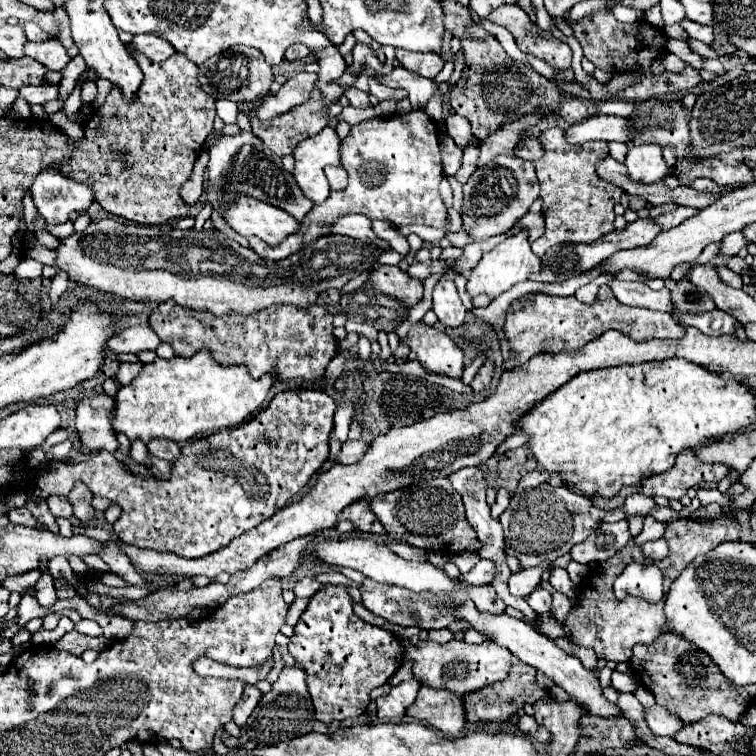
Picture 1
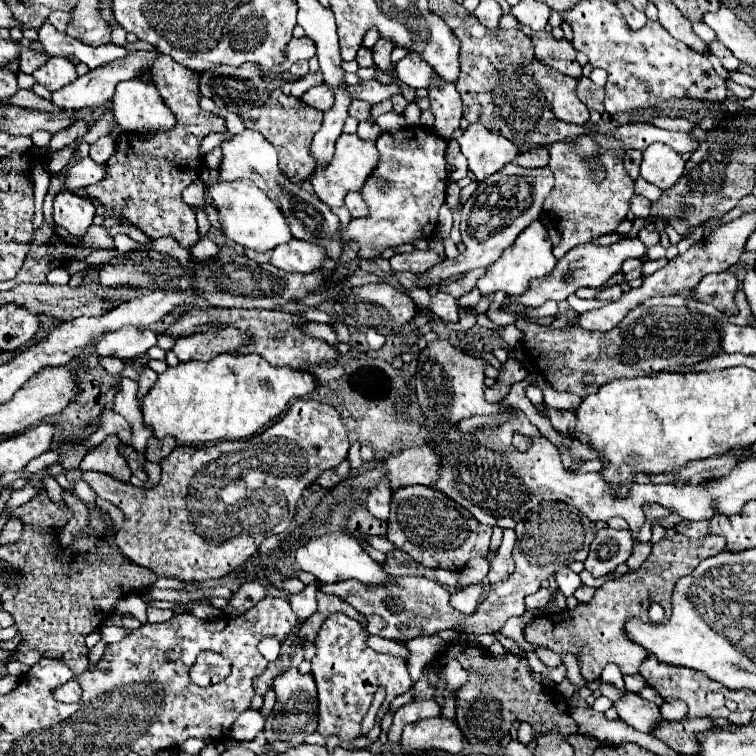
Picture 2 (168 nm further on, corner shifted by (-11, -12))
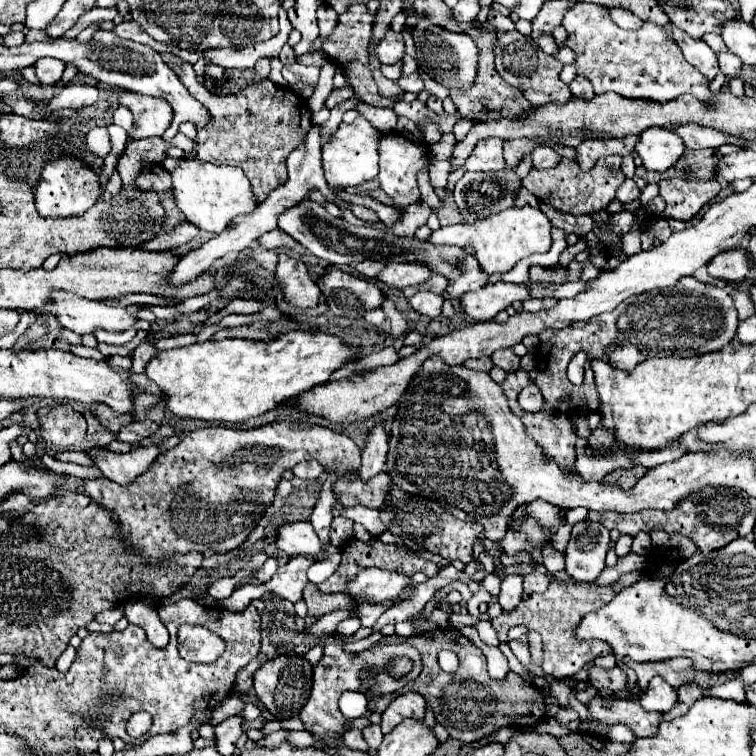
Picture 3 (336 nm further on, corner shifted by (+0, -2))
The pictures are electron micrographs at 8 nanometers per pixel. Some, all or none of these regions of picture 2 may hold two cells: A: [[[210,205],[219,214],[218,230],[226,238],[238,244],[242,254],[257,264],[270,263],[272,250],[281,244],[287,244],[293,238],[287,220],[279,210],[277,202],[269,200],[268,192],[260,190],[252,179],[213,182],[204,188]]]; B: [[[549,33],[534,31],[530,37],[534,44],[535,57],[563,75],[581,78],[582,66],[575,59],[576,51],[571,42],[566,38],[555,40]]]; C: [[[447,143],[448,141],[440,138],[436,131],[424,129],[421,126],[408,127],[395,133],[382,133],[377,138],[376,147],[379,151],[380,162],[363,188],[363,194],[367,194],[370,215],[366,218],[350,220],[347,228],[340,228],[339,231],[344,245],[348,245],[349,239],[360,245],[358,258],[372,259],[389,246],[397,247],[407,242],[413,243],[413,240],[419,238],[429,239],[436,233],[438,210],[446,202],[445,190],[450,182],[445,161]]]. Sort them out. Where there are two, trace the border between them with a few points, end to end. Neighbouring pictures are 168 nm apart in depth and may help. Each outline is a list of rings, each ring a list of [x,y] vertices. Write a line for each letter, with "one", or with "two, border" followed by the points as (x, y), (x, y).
A: two, border (242, 249), (248, 247), (258, 252), (269, 249), (271, 251)
B: one
C: one

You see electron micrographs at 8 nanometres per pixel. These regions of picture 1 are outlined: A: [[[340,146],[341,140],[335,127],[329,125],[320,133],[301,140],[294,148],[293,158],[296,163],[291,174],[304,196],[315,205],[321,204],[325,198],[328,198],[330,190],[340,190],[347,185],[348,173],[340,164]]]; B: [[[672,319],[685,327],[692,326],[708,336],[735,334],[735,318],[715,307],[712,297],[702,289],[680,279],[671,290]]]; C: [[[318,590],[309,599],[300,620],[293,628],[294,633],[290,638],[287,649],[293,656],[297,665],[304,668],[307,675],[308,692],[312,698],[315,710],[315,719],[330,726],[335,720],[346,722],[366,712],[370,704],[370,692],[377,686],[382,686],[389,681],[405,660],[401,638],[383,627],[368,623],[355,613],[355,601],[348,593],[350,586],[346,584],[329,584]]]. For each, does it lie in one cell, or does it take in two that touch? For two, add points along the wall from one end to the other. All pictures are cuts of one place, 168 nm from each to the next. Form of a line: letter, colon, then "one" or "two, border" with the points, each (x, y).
A: two, border (339, 164), (329, 164), (324, 169), (324, 174), (331, 189)
B: two, border (714, 306), (711, 310), (699, 314), (686, 314), (680, 320), (681, 322)
C: one

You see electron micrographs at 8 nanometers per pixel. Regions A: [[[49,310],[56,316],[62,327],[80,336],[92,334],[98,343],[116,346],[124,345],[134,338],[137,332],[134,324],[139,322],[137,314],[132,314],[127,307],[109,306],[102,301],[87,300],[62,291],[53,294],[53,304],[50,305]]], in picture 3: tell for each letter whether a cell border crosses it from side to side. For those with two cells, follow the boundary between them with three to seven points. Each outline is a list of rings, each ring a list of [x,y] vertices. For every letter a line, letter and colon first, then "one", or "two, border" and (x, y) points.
A: two, border (133, 329), (130, 328), (115, 333), (98, 329), (94, 334)

